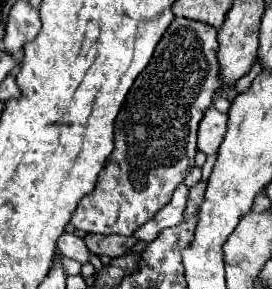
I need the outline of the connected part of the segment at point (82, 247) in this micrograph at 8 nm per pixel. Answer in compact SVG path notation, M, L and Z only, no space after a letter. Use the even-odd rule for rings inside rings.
M63 234L63 236L57 240L57 250L59 250L63 256L67 256L67 258L77 260L79 264L87 264L89 258L91 258L91 254L93 254L93 252L87 248L85 240L83 240L81 236L77 236L77 234Z

